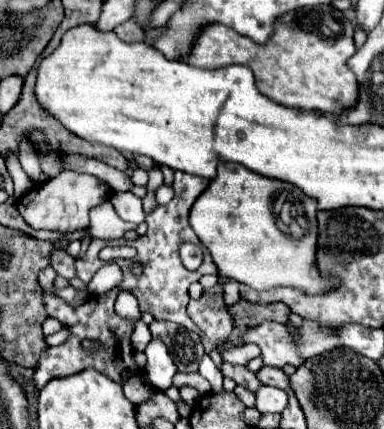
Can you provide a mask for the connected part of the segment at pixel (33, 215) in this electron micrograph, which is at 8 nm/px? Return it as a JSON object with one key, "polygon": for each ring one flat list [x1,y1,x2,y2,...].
{"polygon":[[62,171,56,177,48,179,42,185,34,185,22,199,16,201,20,215,24,221,34,229,48,229,48,231,84,231,90,225,88,211,104,201,108,201,108,195,112,193,110,185,100,181,98,177,76,173,76,171]]}

